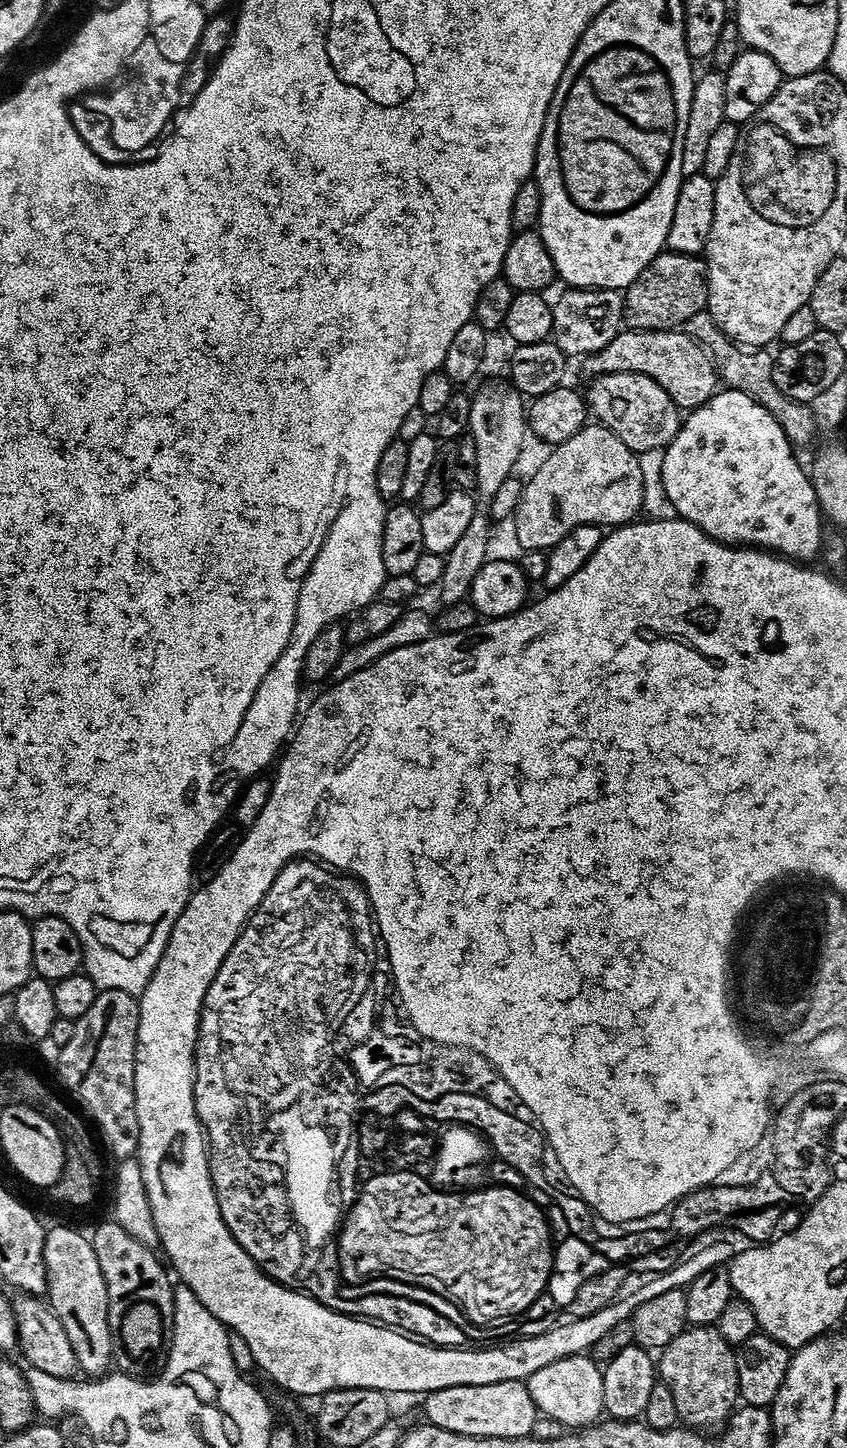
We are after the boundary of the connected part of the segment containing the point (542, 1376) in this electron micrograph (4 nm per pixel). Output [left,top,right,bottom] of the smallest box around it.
[526,1355,604,1430]

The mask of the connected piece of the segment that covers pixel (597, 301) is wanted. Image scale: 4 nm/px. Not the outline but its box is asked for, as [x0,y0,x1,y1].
[552,290,624,358]

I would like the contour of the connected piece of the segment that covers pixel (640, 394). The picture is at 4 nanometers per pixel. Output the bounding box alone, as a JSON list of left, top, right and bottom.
[590,374,682,455]

